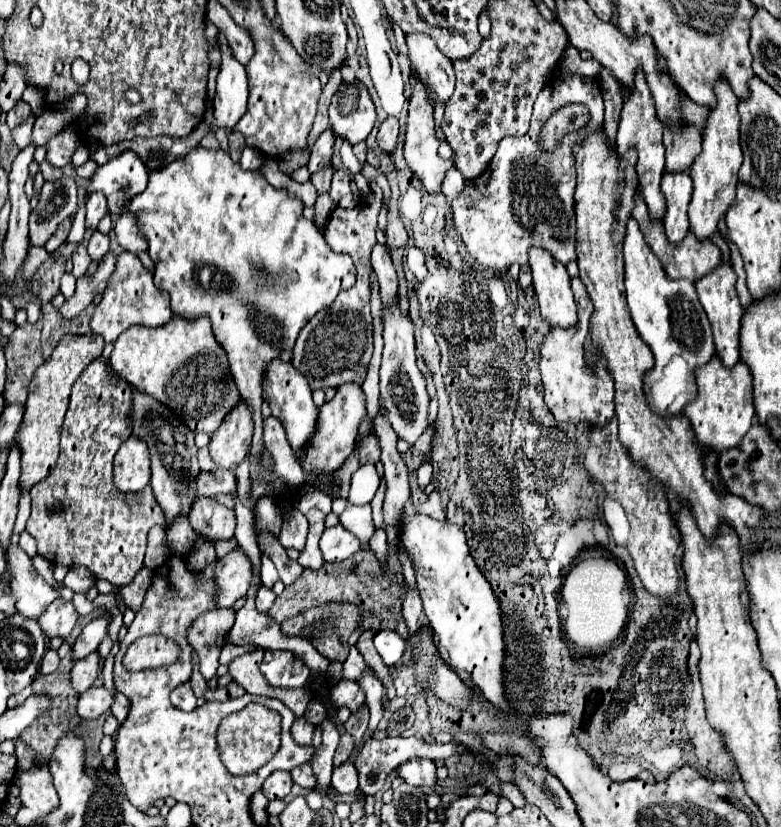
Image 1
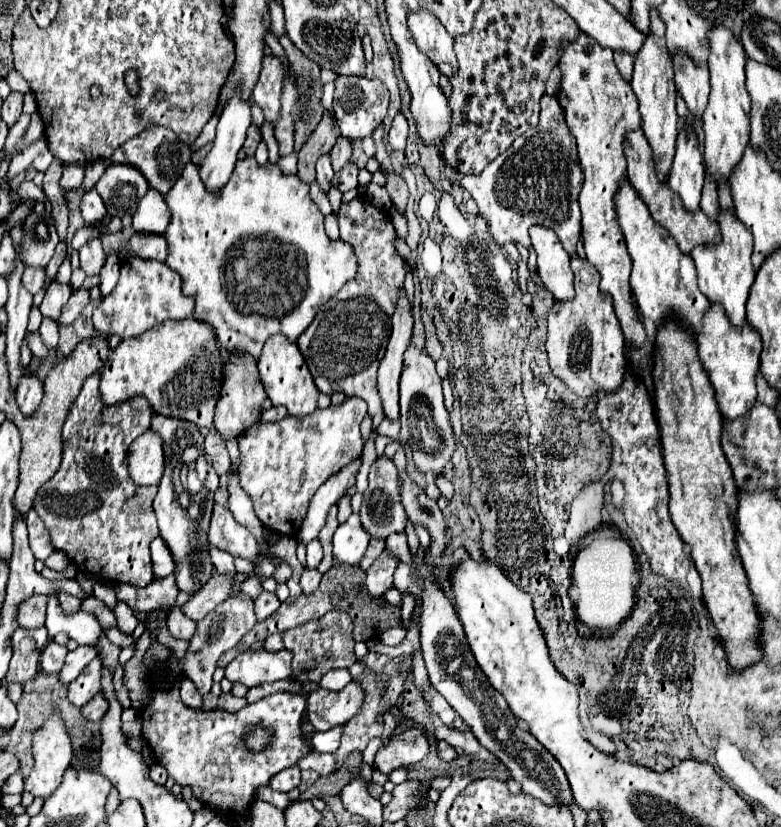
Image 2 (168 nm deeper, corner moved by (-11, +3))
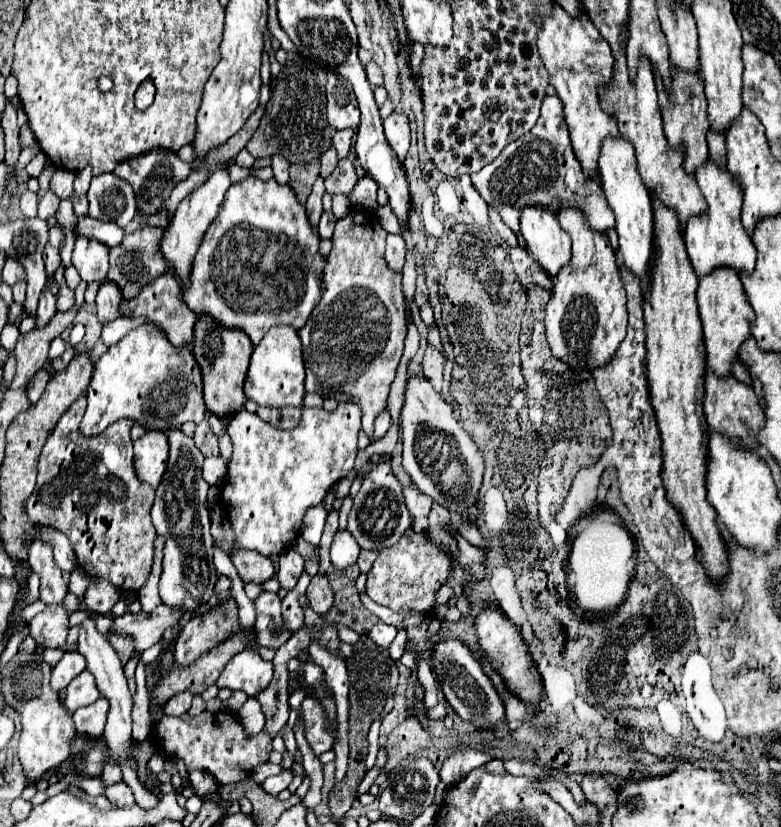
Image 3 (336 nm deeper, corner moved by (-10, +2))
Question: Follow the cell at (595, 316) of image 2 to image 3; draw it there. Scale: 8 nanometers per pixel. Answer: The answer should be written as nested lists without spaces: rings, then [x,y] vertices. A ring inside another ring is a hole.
[[[560,209],[558,221],[572,239],[572,259],[558,273],[546,305],[546,339],[552,355],[568,367],[598,369],[610,363],[626,337],[626,293],[606,235],[588,229],[584,213],[578,209]]]

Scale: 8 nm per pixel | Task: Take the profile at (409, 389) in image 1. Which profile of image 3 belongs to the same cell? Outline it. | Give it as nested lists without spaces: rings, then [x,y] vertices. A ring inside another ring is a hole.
[[[410,375],[406,381],[400,429],[404,441],[404,471],[412,477],[412,483],[442,507],[468,517],[468,509],[476,503],[482,485],[484,457],[470,435],[458,425],[452,407],[424,375]]]

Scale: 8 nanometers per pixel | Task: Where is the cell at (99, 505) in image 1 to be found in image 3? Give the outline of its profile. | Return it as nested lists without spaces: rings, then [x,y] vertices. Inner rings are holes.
[[[80,395],[74,405],[60,417],[56,429],[48,437],[38,465],[38,483],[26,503],[28,517],[32,523],[52,525],[54,529],[62,531],[76,553],[78,567],[88,577],[110,579],[118,589],[136,593],[146,583],[152,561],[154,561],[154,541],[156,531],[150,521],[150,509],[154,503],[154,489],[140,483],[134,475],[132,467],[132,439],[130,429],[134,423],[130,419],[122,419],[108,427],[102,435],[86,437],[78,431],[78,423],[86,411],[86,395]]]

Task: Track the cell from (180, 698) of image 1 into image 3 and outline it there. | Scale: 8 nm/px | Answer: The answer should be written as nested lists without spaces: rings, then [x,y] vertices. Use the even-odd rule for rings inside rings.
[[[182,691],[182,693],[174,695],[174,697],[166,703],[164,713],[166,713],[166,715],[184,715],[184,713],[190,709],[190,703],[192,703],[190,691]]]

